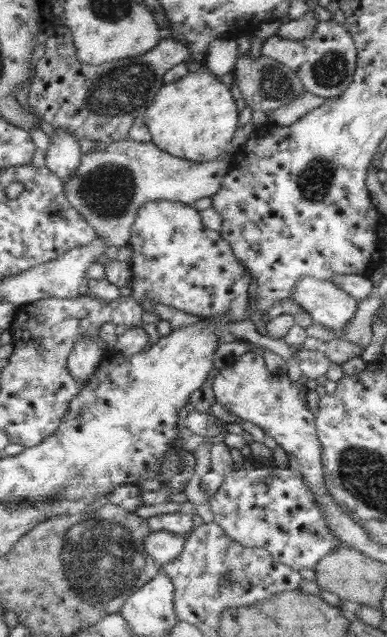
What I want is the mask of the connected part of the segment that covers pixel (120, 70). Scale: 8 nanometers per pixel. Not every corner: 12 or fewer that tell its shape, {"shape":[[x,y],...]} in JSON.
{"shape":[[73,31],[44,39],[28,104],[107,150],[128,140],[167,71],[167,38],[138,57],[79,59]]}

